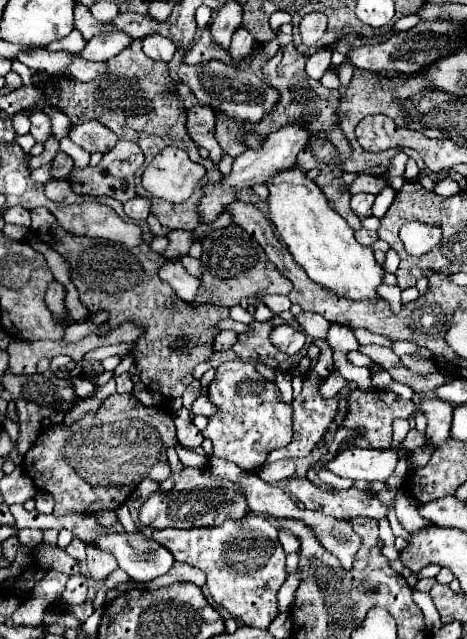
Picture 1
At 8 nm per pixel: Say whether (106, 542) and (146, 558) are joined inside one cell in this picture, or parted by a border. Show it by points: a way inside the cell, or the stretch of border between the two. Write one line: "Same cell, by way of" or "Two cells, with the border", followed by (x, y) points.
Same cell, by way of (126, 550)

